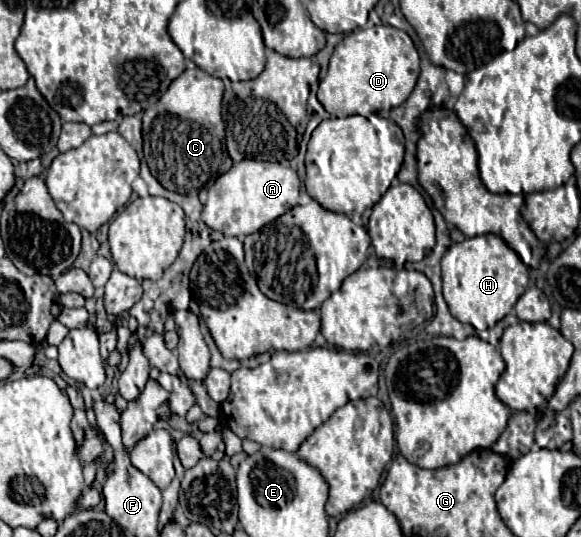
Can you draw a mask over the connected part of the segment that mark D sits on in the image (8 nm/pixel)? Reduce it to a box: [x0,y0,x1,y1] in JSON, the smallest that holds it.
[317,25,419,117]

